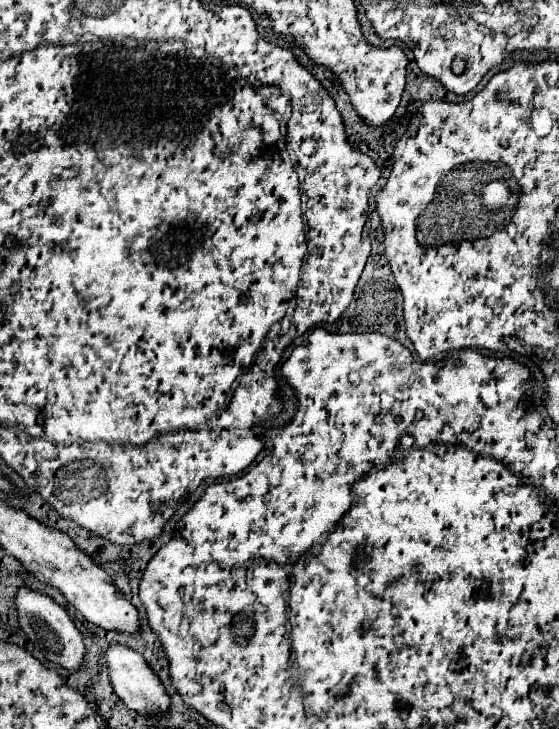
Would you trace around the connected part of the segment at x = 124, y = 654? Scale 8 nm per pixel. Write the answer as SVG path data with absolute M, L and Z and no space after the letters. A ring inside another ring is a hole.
M109 643L107 651L105 651L105 661L107 661L107 669L109 669L109 679L111 679L111 687L113 691L123 699L123 703L137 711L137 713L159 713L159 711L167 711L169 707L169 697L159 681L159 677L151 671L151 667L147 665L147 661L143 659L143 655L139 655L137 651L129 649L123 643Z

